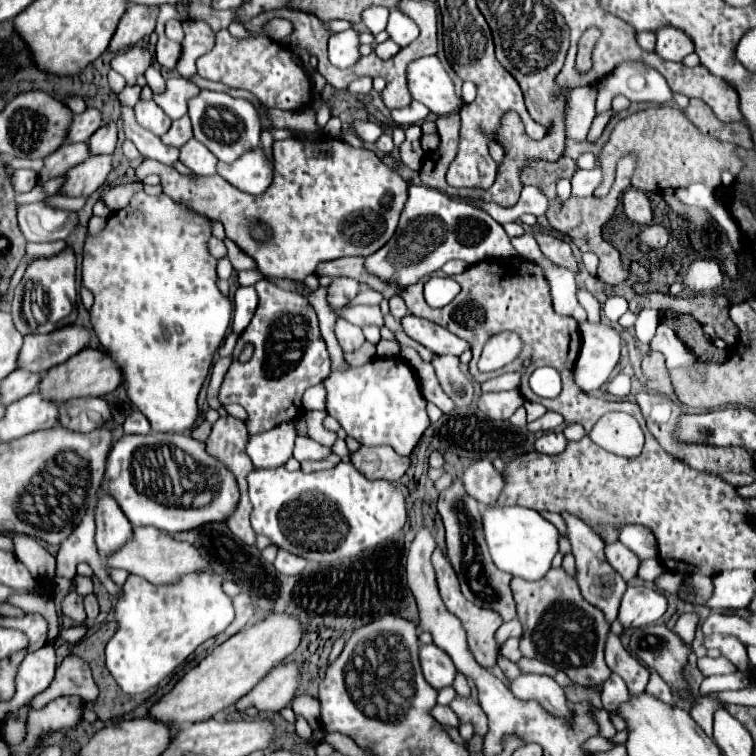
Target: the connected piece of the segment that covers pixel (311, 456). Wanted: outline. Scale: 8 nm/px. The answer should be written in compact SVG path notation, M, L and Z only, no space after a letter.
M298 436L295 440L293 449L293 458L295 460L323 460L329 456L329 448L327 446L321 446L319 442L316 442L308 437Z

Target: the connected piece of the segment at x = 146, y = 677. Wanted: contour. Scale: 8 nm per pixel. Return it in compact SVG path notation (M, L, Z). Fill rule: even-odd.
M189 574L189 580L179 582L179 586L153 586L141 576L129 576L123 584L123 594L117 598L115 606L115 622L117 632L107 642L105 658L107 670L119 684L125 694L143 694L155 688L161 680L165 680L179 664L185 662L193 650L209 638L221 638L225 628L235 620L233 600L223 592L223 576L219 574Z

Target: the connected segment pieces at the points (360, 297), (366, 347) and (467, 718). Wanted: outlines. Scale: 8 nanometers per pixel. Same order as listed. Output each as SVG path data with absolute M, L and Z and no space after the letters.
M368 289L366 291L361 291L351 302L349 306L354 306L354 304L364 304L364 305L379 305L383 296L381 293Z
M366 341L358 351L353 353L345 352L343 356L345 356L345 362L347 362L349 366L363 365L376 357L376 347Z
M457 696L449 704L449 708L457 714L461 724L471 724L475 728L477 736L485 736L489 732L489 728L487 728L487 716L485 716L483 708L479 706L479 702L475 698L471 698L471 696L469 698L461 698L461 696Z

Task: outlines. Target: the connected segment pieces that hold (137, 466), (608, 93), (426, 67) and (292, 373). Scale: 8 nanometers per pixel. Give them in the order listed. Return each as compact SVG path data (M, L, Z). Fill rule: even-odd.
M147 434L147 436L123 436L117 440L107 456L105 476L97 494L97 500L103 496L113 496L129 522L133 526L157 526L163 532L183 532L197 528L205 522L223 522L231 510L235 510L235 502L239 500L239 488L235 486L235 478L231 478L229 470L223 470L215 458L205 452L205 444L197 442L191 436L183 434Z
M623 62L608 76L608 82L597 94L597 114L605 112L615 94L627 96L631 102L657 102L672 100L672 91L657 70L637 62Z
M425 56L411 62L407 82L413 100L423 102L437 116L457 112L465 104L463 98L457 96L455 84L437 56Z
M259 280L255 290L259 294L257 312L233 350L233 354L239 356L247 344L253 344L253 356L247 362L237 360L229 366L219 390L221 404L239 404L245 408L249 434L271 430L279 426L279 422L295 418L303 392L331 372L331 356L319 334L315 308L303 296L281 290L267 280Z

